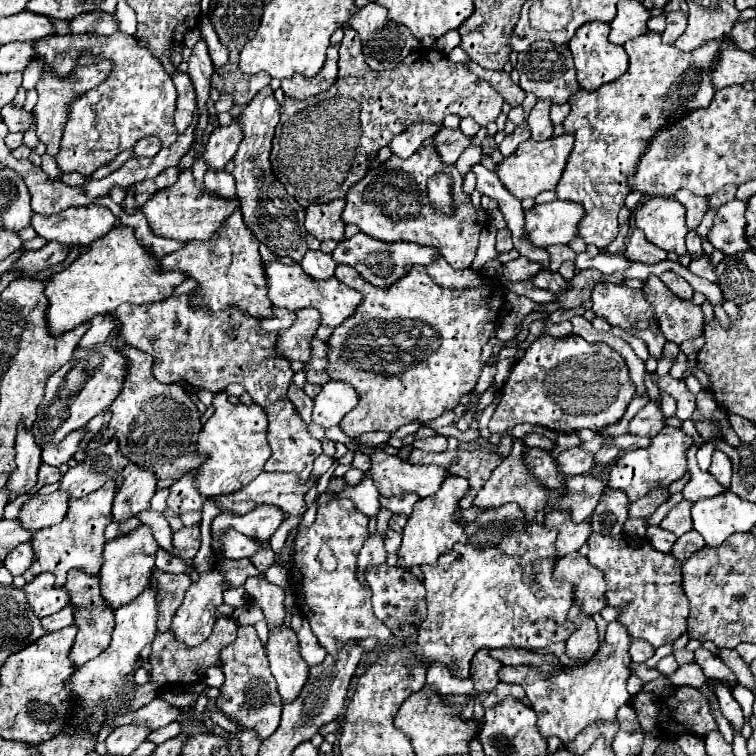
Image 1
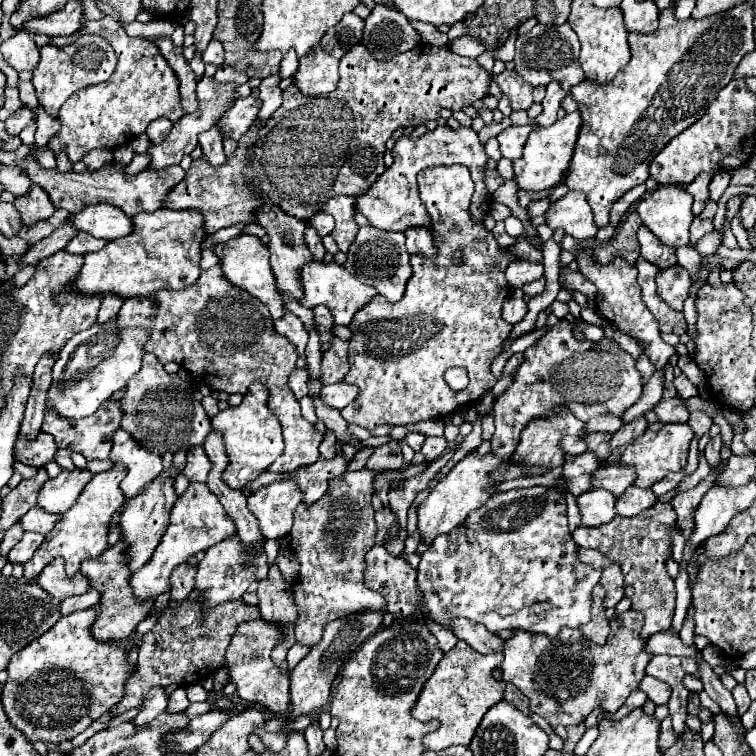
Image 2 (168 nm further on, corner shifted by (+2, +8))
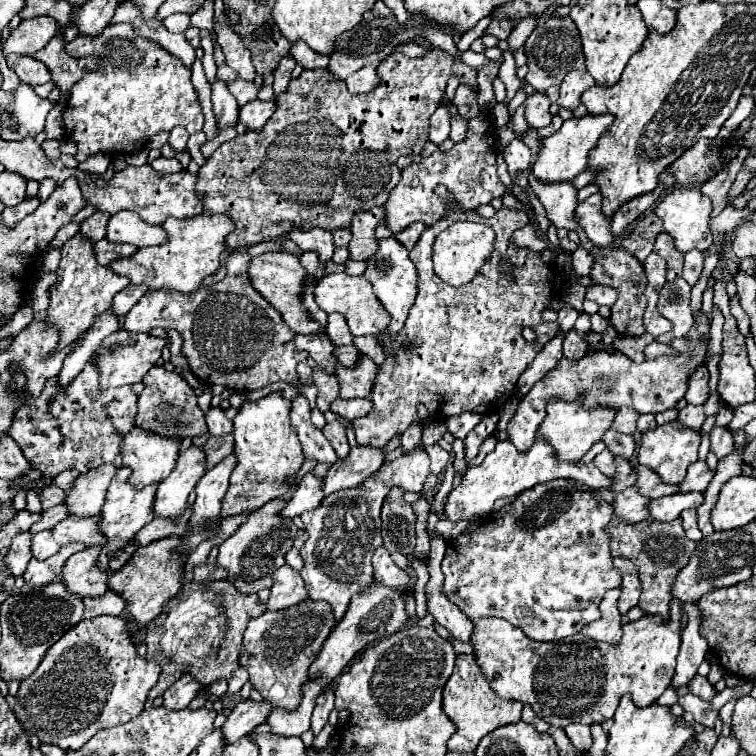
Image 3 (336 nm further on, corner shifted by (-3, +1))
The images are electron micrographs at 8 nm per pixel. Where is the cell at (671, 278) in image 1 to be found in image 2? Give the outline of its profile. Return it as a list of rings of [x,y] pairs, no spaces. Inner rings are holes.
[[[672,266],[672,268],[660,270],[658,276],[656,276],[656,284],[658,284],[656,294],[670,308],[676,308],[676,312],[680,312],[684,300],[688,298],[688,290],[692,286],[688,270],[682,268],[682,266]]]

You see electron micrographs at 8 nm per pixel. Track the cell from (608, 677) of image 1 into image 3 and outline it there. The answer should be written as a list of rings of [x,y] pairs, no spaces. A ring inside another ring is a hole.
[[[671,601],[671,619],[665,623],[659,615],[645,615],[637,621],[625,623],[623,639],[617,645],[585,639],[577,633],[569,639],[541,643],[527,639],[527,635],[503,619],[475,621],[473,647],[477,663],[487,675],[497,675],[493,691],[501,697],[529,703],[533,711],[549,725],[565,729],[569,723],[603,723],[609,721],[617,709],[623,693],[629,693],[637,707],[655,703],[669,687],[675,671],[681,637],[681,605]]]

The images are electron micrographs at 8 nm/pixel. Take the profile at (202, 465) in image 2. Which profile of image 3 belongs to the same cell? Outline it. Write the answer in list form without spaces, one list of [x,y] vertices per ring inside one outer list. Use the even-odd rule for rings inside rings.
[[[225,435],[225,437],[211,437],[205,445],[205,467],[207,471],[213,469],[221,459],[225,459],[225,455],[229,455],[233,451],[233,435]]]

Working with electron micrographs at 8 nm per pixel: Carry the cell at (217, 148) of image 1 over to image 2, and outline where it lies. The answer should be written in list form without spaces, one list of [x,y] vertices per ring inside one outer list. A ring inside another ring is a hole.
[[[258,96],[238,98],[236,104],[224,114],[224,118],[218,120],[220,128],[224,128],[224,136],[232,136],[234,140],[240,140],[256,120],[260,106],[262,100]]]

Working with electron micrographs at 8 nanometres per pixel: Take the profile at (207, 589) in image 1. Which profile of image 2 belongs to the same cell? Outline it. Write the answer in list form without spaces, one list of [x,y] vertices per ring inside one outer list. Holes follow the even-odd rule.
[[[230,536],[228,540],[222,540],[220,544],[212,546],[206,550],[204,560],[198,564],[198,574],[196,574],[196,592],[190,594],[190,598],[204,598],[204,610],[222,604],[226,600],[240,600],[242,594],[248,590],[248,586],[254,580],[262,580],[268,576],[268,560],[266,560],[266,550],[264,542],[248,544],[244,546],[240,536]]]

